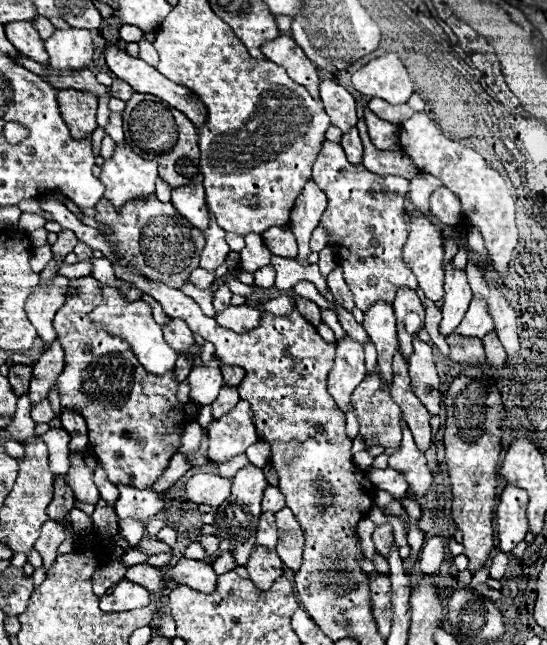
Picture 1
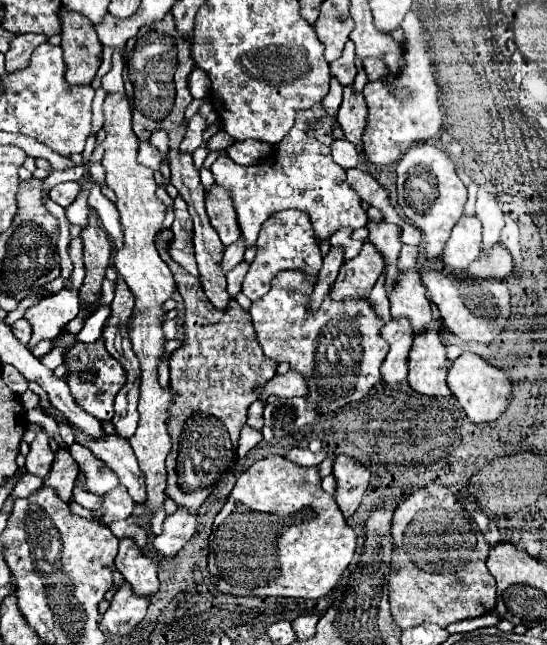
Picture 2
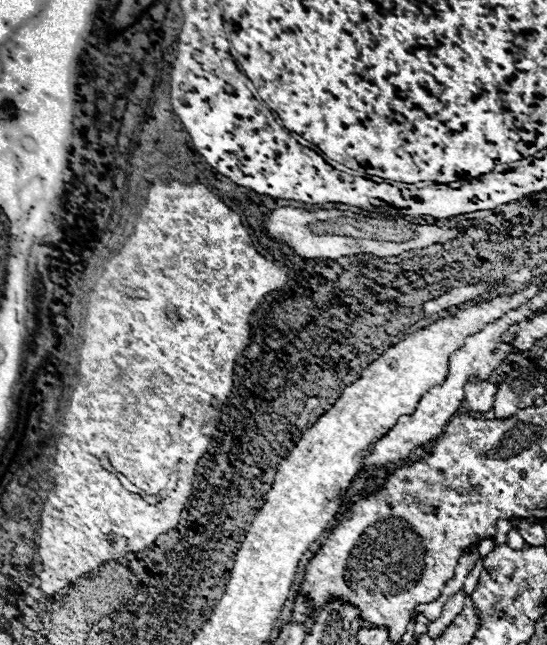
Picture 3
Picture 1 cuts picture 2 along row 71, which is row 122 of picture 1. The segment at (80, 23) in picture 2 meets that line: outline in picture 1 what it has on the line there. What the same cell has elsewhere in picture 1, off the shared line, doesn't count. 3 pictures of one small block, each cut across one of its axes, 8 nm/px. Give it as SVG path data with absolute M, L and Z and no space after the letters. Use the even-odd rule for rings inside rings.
M60 90L58 104L60 104L62 118L66 120L68 130L74 138L82 140L98 128L96 124L98 100L94 94L80 92L80 90Z

